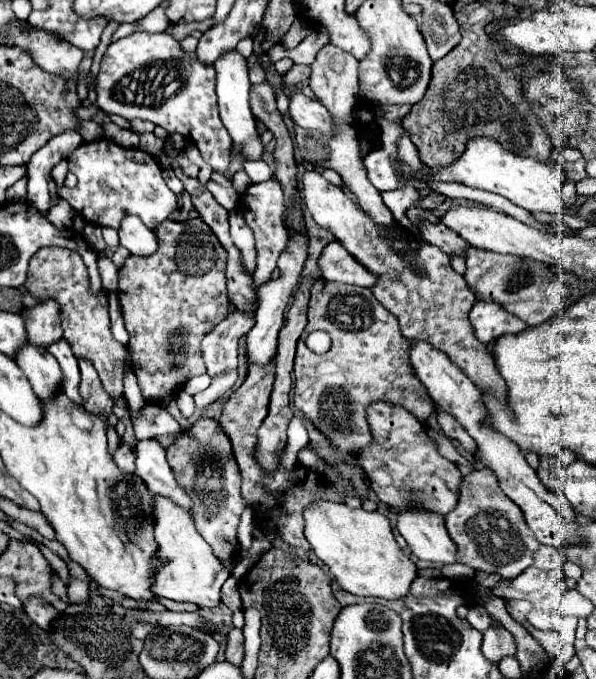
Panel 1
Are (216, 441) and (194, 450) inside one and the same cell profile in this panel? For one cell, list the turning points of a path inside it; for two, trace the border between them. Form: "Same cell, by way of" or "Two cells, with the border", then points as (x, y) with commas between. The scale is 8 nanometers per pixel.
Same cell, by way of (207, 454)

